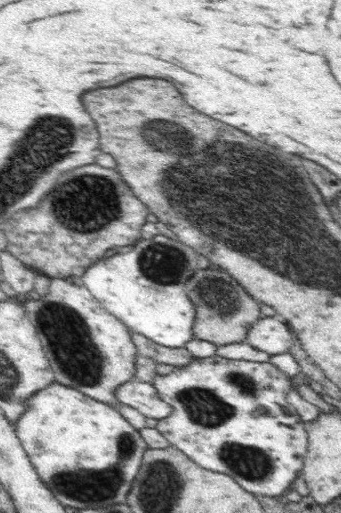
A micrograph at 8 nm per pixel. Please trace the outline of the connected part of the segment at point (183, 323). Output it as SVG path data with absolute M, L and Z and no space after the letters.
M158 234L150 239L138 238L138 241L128 249L119 250L106 260L88 266L81 279L92 296L112 316L122 321L132 333L143 334L152 342L168 348L182 348L194 338L192 326L194 326L195 306L189 299L185 286L186 281L198 270L198 257L199 254L193 248L177 238Z

